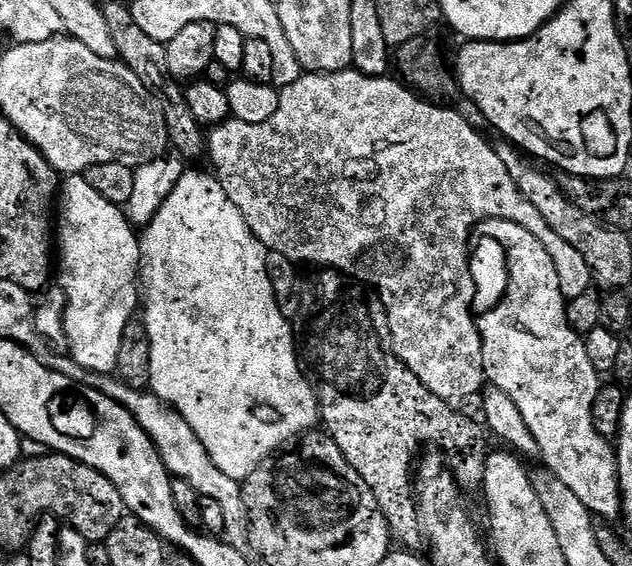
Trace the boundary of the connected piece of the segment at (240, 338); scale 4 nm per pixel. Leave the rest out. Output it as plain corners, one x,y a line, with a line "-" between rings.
192,169
185,170
155,217
143,228
139,241
138,287
142,292
142,311
144,307
142,324
149,335
151,394
157,395
164,404
187,421
190,429
194,429
198,441
202,441
202,445
206,447
206,453
210,455
214,465
218,465
218,469
222,469
226,477
243,481
248,478
249,473
258,469
262,460
277,454
278,449
283,448
280,447
283,443
288,443
292,438
295,440
311,432
315,428
312,426
320,419
320,403
316,399
316,394
309,389
308,378
302,373
300,359
296,355
296,336
293,324
289,316
287,319
283,315
285,312
282,310
282,304
274,297
274,289
270,285
270,277
266,269
269,252
260,244
258,237
254,237
250,225
246,225
234,201
226,197
226,189
222,189
215,174
203,175
202,172
192,171

